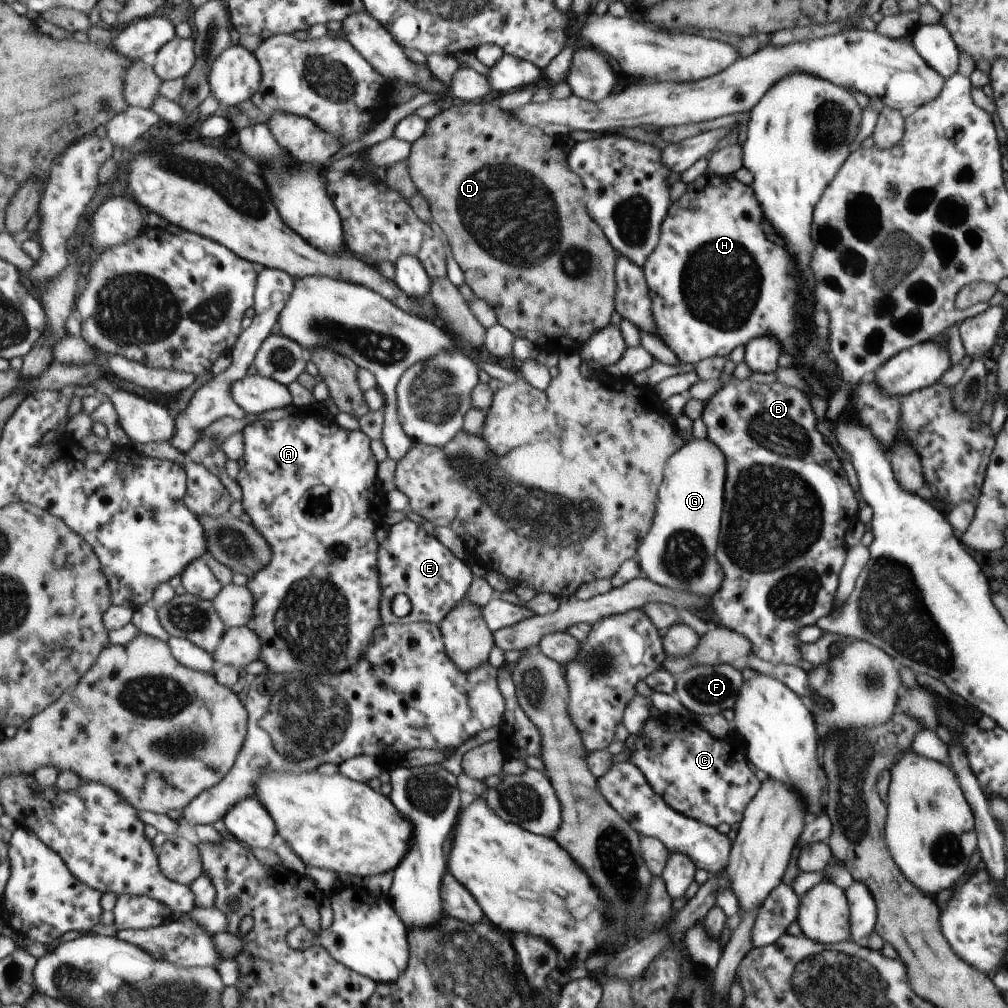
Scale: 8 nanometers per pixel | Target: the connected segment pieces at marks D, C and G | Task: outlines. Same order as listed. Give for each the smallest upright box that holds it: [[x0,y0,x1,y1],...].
[[406,101,618,353],[624,714,760,828],[637,438,726,596]]

